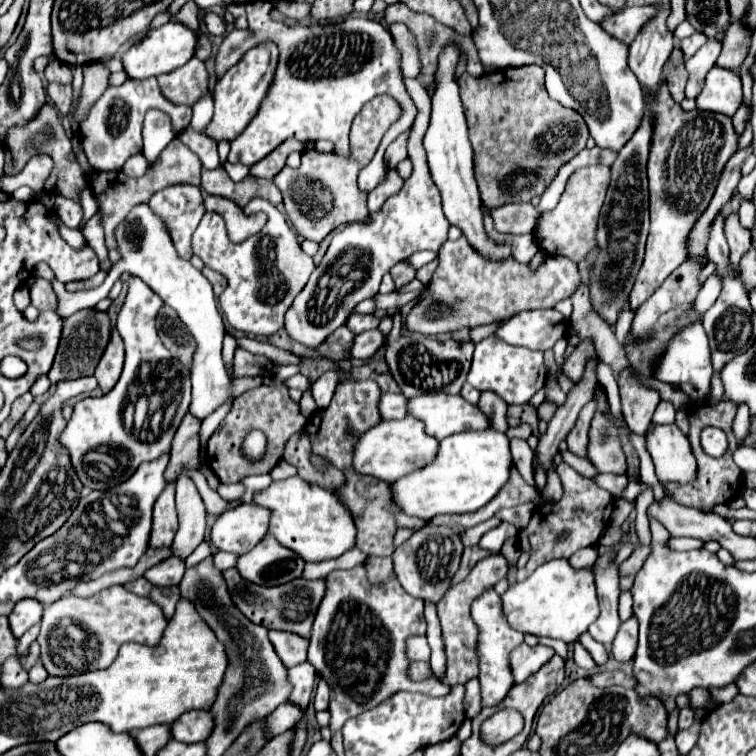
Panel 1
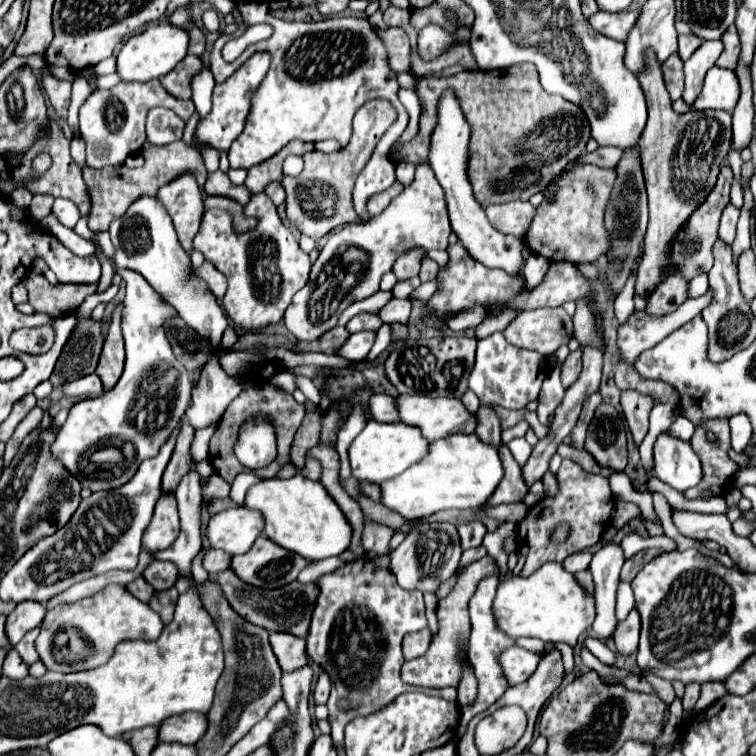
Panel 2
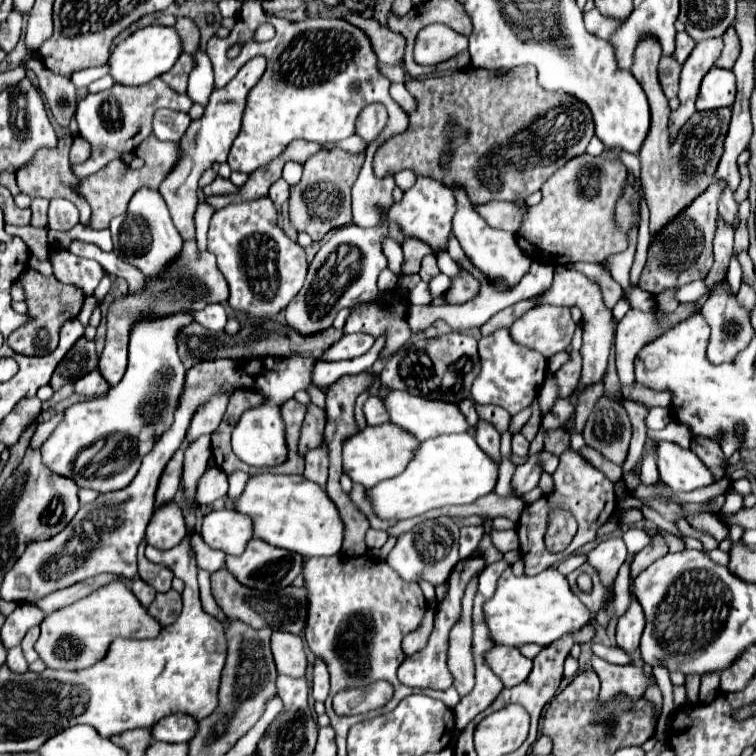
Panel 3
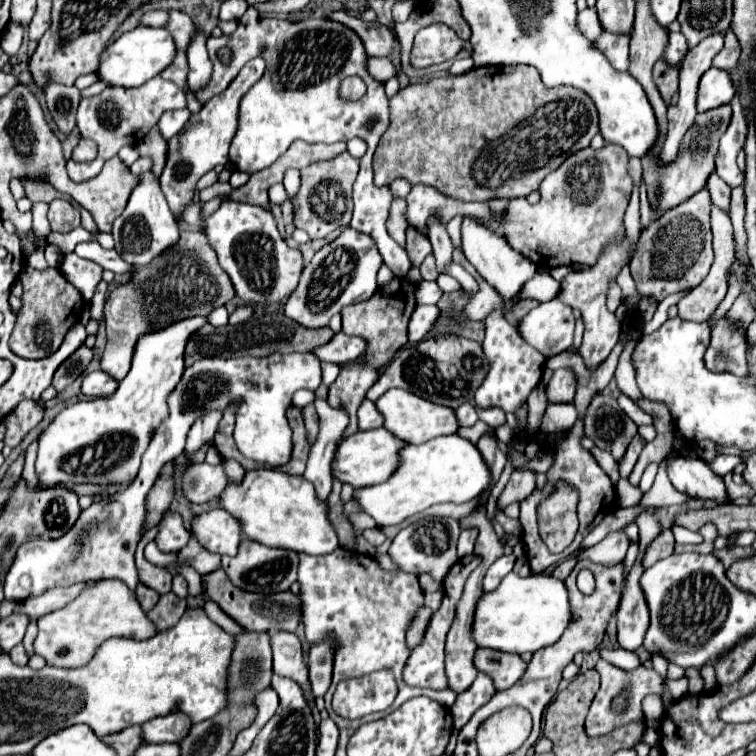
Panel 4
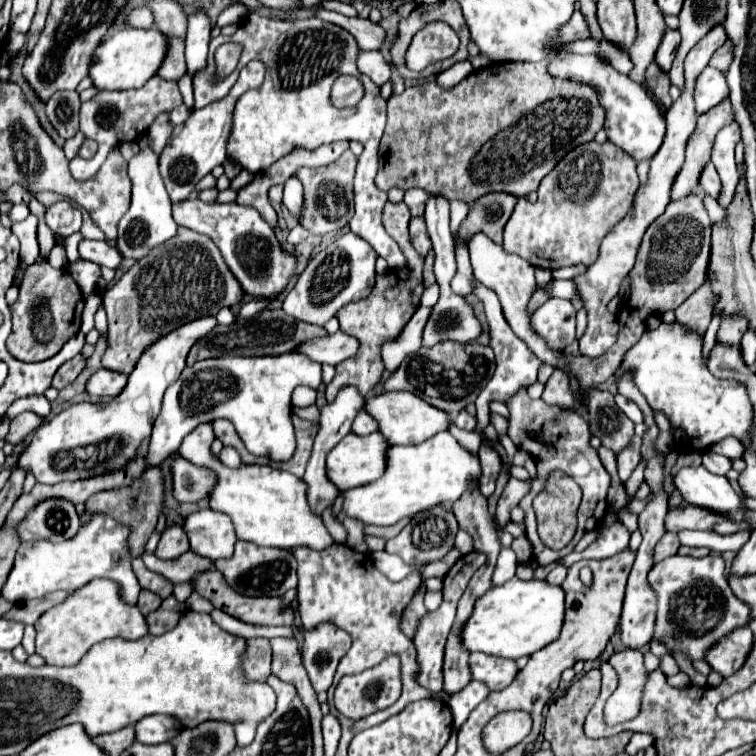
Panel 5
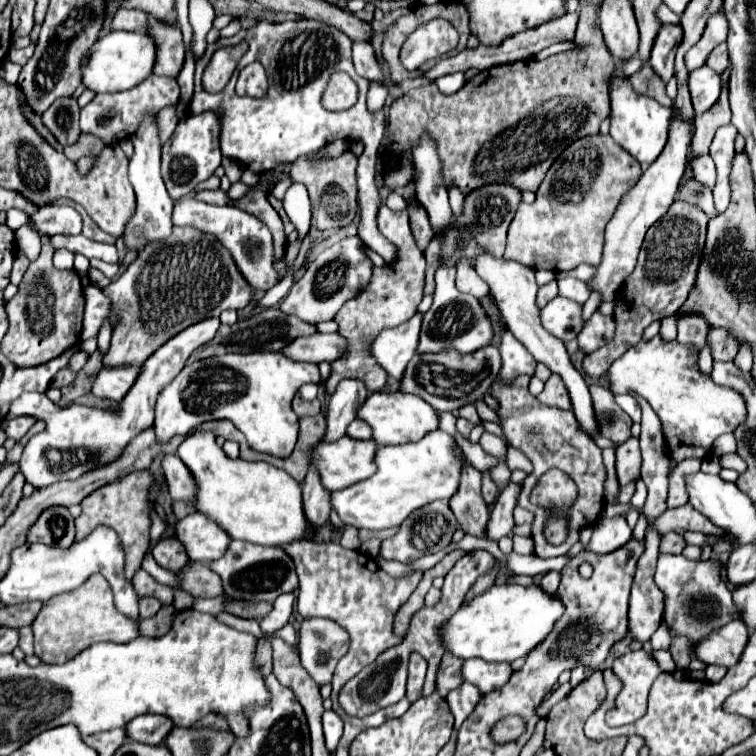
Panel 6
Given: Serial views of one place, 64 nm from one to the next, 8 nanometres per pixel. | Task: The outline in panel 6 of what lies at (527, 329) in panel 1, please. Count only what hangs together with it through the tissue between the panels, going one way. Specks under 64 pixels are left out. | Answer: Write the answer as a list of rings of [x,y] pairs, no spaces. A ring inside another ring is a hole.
[[[556,296],[542,308],[542,326],[562,342],[574,340],[584,326],[582,304],[564,296]]]

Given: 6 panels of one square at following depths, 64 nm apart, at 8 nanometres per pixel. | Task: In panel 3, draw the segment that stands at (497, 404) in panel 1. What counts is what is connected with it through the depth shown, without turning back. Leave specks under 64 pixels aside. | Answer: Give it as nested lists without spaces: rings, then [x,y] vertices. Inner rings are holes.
[[[478,420],[476,436],[474,438],[476,438],[476,442],[480,444],[480,448],[488,456],[492,456],[494,460],[498,460],[498,464],[502,462],[502,456],[500,456],[500,434],[498,434],[498,430],[492,424],[488,424],[484,420]]]

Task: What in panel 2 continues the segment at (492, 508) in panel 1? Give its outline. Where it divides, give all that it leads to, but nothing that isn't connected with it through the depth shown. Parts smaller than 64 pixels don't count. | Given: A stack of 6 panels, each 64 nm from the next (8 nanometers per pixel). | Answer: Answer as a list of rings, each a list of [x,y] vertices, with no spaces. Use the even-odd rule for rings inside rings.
[[[502,444],[500,448],[500,458],[502,458],[502,466],[504,466],[504,478],[500,482],[500,486],[494,490],[494,496],[492,500],[488,500],[490,506],[494,504],[508,504],[508,502],[522,502],[526,492],[528,492],[528,486],[524,484],[524,480],[520,478],[520,466],[518,462],[514,460],[514,456],[510,454],[508,446]]]

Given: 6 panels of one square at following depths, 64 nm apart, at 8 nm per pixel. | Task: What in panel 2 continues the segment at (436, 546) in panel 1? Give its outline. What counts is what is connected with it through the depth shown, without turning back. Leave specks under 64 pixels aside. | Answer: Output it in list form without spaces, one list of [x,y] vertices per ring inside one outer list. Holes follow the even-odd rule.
[[[428,522],[420,524],[420,528],[408,532],[404,542],[390,552],[390,570],[398,578],[398,584],[408,590],[420,590],[420,592],[436,592],[442,580],[450,578],[458,570],[462,550],[460,550],[460,538],[456,526],[448,522]]]

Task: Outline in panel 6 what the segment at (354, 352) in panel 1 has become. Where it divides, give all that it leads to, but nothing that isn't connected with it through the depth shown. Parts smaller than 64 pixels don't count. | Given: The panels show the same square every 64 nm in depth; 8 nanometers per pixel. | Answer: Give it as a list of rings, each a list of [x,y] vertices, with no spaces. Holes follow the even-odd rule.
[[[314,334],[296,338],[290,344],[284,346],[282,354],[290,360],[300,362],[332,362],[340,358],[340,352],[344,352],[344,338],[338,334]]]

